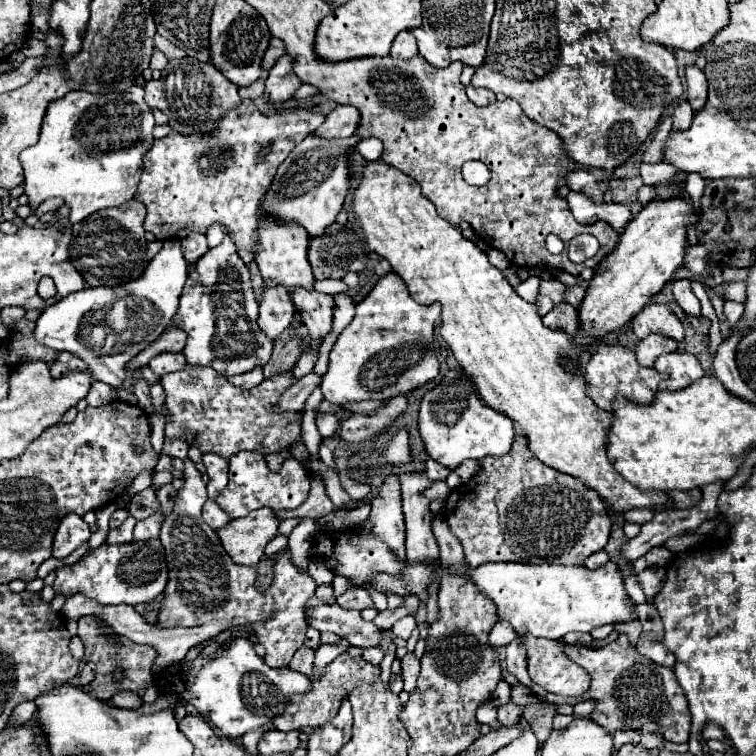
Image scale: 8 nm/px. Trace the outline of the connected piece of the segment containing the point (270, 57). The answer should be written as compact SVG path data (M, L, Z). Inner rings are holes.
M271 39L271 43L269 43L269 49L267 49L267 53L265 53L265 59L263 59L263 67L265 69L271 69L273 65L275 65L275 61L281 57L285 53L285 45L283 45L283 41L279 41L279 39Z

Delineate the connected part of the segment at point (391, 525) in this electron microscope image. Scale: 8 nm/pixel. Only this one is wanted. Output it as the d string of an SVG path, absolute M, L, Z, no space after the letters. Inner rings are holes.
M391 475L385 485L379 487L379 497L371 501L371 535L385 541L391 553L403 563L406 561L406 527L401 513L401 485L395 475Z

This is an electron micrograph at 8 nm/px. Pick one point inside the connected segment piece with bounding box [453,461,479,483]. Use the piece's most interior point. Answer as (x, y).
(467, 470)

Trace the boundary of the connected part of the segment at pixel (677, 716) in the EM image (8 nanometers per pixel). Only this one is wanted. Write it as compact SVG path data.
M619 635L613 643L599 649L567 645L565 651L571 661L577 661L577 665L583 665L591 675L591 687L583 697L559 697L559 695L547 693L539 685L533 685L531 679L527 679L527 657L525 657L525 647L521 639L513 639L505 647L507 671L515 675L521 685L529 687L539 699L547 703L575 705L579 701L593 697L597 701L597 707L591 717L609 733L617 729L637 729L641 733L649 733L649 731L661 733L665 741L673 741L673 743L685 743L689 739L689 731L691 731L689 705L687 705L687 699L683 697L683 691L679 689L679 683L675 681L673 669L655 665L653 661L643 657L633 645L629 645L627 635Z

